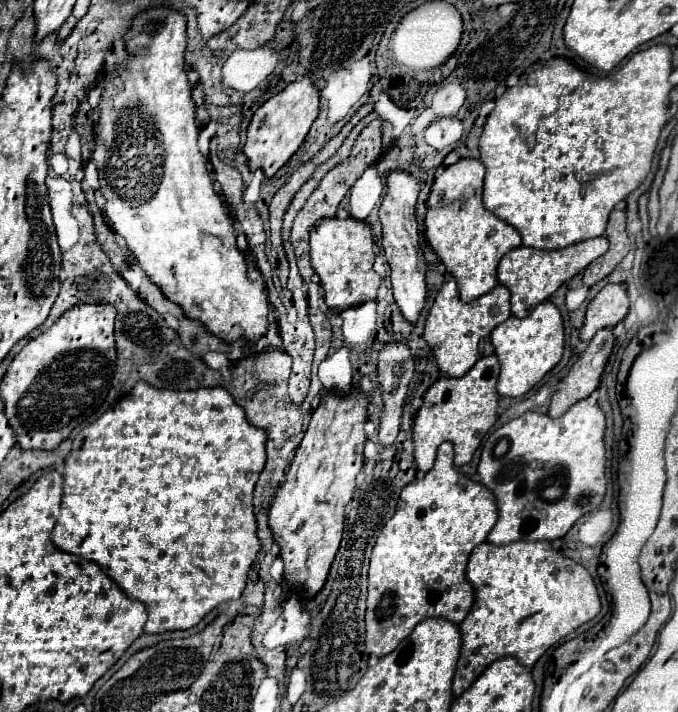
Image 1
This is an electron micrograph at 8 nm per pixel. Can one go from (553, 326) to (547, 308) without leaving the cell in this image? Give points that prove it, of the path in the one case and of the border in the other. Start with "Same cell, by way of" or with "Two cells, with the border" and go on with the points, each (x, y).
Same cell, by way of (554, 316)

